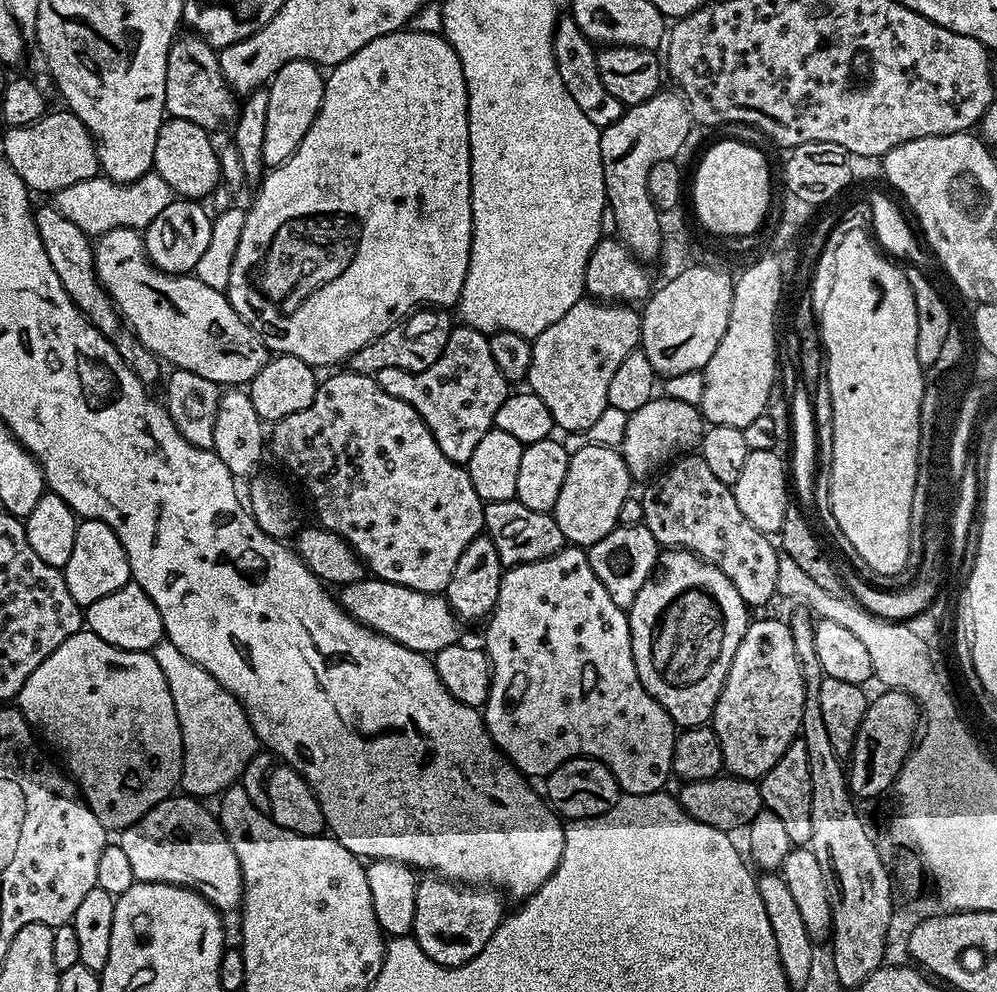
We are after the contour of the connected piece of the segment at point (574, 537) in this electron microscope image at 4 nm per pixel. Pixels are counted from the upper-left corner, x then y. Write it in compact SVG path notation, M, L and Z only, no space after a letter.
M583 444L575 449L569 455L566 478L562 481L554 509L558 530L562 530L565 541L572 546L587 546L598 542L598 538L606 538L606 534L621 523L620 511L632 486L634 479L616 448L607 448L605 444Z

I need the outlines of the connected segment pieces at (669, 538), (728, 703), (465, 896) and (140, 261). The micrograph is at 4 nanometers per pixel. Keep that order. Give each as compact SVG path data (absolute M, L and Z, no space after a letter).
M698 454L682 455L672 460L648 486L640 500L644 511L642 523L661 546L682 548L701 556L707 564L718 566L734 582L734 590L742 594L742 602L749 609L756 610L774 600L781 553L775 543L768 541L769 533L750 526L746 514L738 510L731 487L718 482L704 459Z
M753 619L742 642L738 642L734 662L730 666L724 689L714 706L710 721L710 726L716 731L716 737L722 746L725 769L731 775L740 776L744 780L759 781L761 776L768 773L770 766L774 766L774 762L782 758L786 746L797 739L803 709L804 679L798 662L798 650L794 650L791 623Z
M435 874L424 879L416 886L411 935L418 946L422 946L425 954L443 968L462 966L479 954L482 946L490 942L494 930L498 930L506 915L505 901L499 891L488 886L465 886L449 882Z
M115 228L114 230L110 230L105 236L101 236L95 241L94 251L97 278L100 279L105 291L108 292L108 296L115 304L117 311L122 314L123 323L127 325L133 334L135 334L154 355L159 357L165 365L172 364L170 366L173 369L192 371L194 374L201 375L202 378L209 379L210 382L214 382L219 386L244 386L256 377L258 370L262 370L264 364L268 363L270 359L268 347L261 342L259 334L236 313L234 306L228 301L227 295L211 286L206 286L205 282L200 281L195 274L173 274L171 272L163 272L162 269L154 267L151 260L148 259L148 253L144 251L143 235L141 235L137 229Z

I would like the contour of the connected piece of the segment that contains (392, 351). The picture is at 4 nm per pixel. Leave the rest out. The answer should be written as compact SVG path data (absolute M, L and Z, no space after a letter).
M424 306L404 317L400 323L395 324L386 334L374 338L362 350L358 350L350 358L351 371L363 376L375 376L387 368L397 368L407 372L421 372L434 362L446 350L446 342L450 338L454 321L447 316L447 311L437 310L432 306Z

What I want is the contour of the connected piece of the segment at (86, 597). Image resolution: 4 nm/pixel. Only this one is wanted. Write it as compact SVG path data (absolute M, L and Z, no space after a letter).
M81 519L74 534L74 551L70 553L70 562L62 569L64 581L70 590L70 598L81 606L98 602L98 598L106 598L106 594L114 594L122 586L132 580L132 571L126 550L122 542L118 542L118 534L106 526L101 520Z

